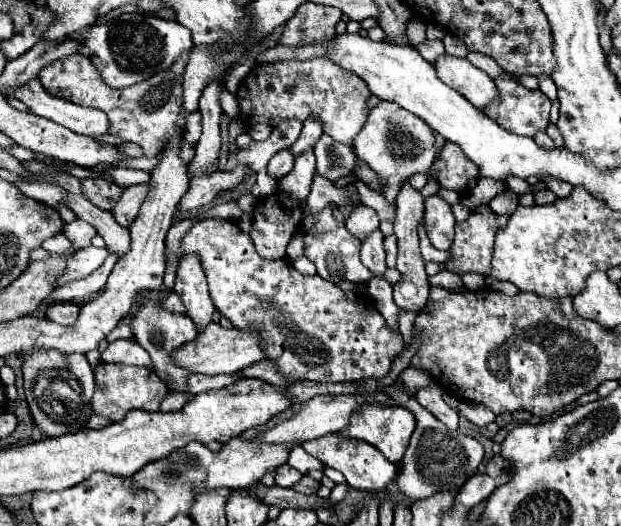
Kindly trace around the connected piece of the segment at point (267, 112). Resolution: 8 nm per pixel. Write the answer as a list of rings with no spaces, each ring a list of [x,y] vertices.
[[[315,57],[315,59],[309,59],[309,61],[263,63],[263,65],[257,65],[239,85],[239,91],[237,91],[239,119],[243,121],[245,127],[253,127],[257,123],[267,123],[271,127],[277,127],[281,121],[287,121],[287,119],[293,119],[293,117],[299,119],[299,121],[305,121],[309,115],[317,115],[321,119],[323,131],[327,135],[331,135],[335,141],[351,147],[355,135],[361,131],[361,127],[367,121],[367,115],[369,115],[367,99],[369,99],[369,95],[371,95],[371,91],[365,85],[363,79],[359,79],[357,75],[337,67],[327,57]]]

